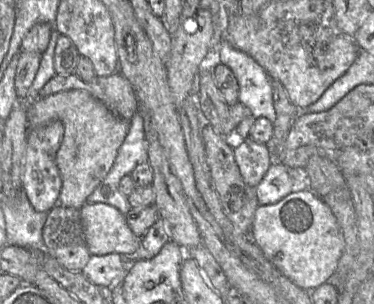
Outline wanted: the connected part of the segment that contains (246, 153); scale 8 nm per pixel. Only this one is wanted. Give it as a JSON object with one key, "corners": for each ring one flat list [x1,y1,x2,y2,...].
{"corners":[[249,137,237,141,233,153,243,180,255,188,272,164,267,144,256,142]]}

